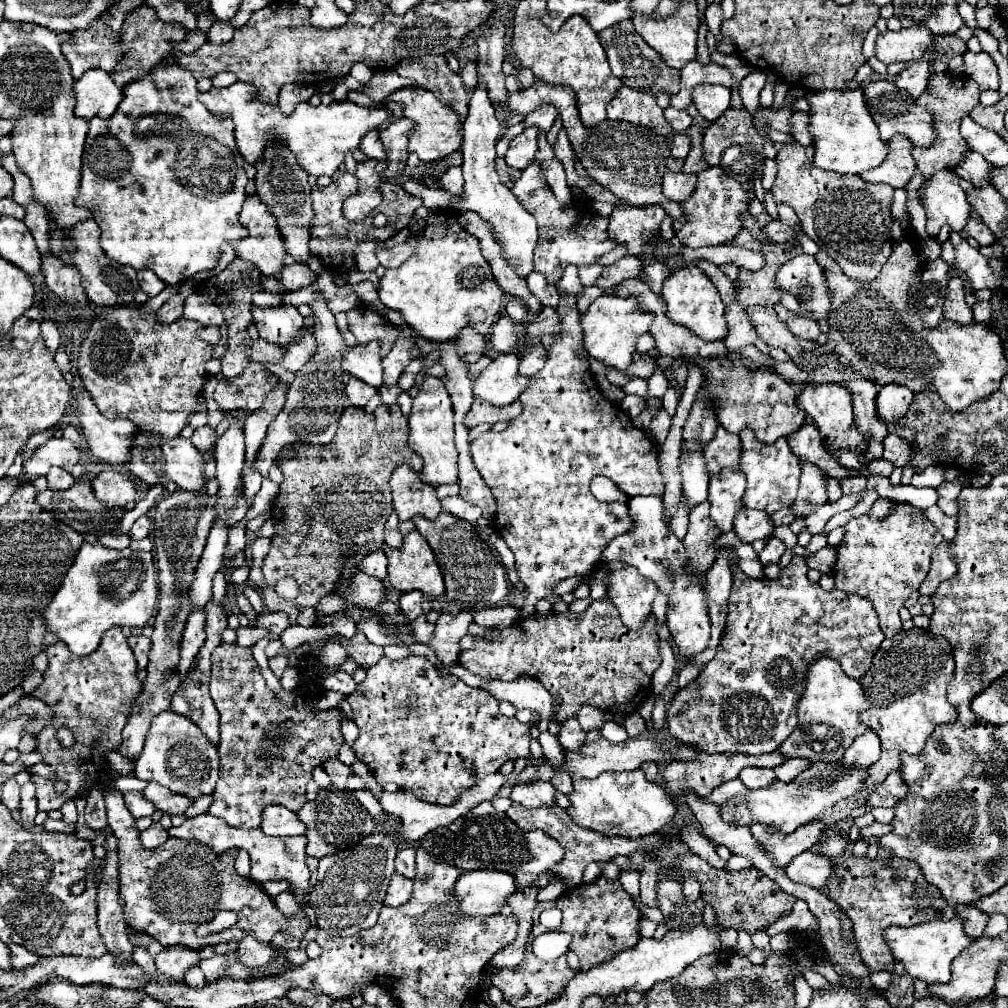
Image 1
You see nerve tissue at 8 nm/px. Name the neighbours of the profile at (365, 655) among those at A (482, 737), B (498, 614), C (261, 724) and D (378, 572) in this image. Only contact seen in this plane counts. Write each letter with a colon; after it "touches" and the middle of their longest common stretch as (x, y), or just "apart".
A: touches (374, 664)
B: apart
C: touches (341, 645)
D: apart

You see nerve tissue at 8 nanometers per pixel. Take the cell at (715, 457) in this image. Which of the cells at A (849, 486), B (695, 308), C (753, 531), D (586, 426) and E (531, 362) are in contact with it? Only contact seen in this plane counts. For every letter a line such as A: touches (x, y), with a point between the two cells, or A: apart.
A: apart
B: apart
C: apart
D: apart
E: apart

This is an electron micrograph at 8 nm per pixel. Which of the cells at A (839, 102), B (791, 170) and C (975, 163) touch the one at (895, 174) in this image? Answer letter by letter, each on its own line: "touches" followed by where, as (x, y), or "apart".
A: touches (880, 163)
B: touches (875, 183)
C: apart

